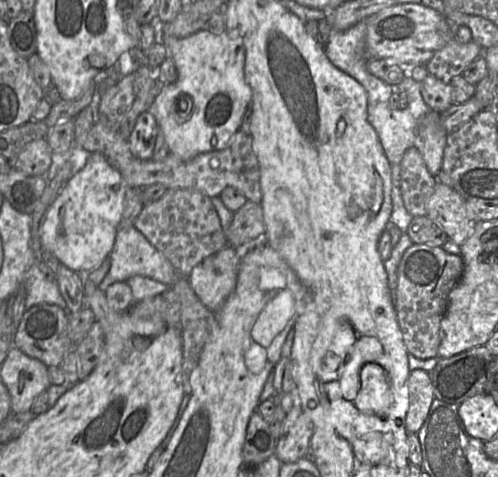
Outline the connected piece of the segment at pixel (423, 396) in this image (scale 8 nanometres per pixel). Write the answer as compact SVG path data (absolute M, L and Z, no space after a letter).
M422 369L410 371L408 393L409 408L405 427L408 434L417 434L423 426L435 398L430 374Z

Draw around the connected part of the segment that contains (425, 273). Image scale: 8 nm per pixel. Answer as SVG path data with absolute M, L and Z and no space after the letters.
M412 244L403 254L397 271L394 304L408 354L418 359L438 355L440 324L451 290L460 280L464 269L461 255L447 253L442 247Z

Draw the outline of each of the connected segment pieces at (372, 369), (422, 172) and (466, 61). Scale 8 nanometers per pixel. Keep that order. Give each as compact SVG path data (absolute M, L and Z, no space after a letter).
M366 363L360 372L360 383L356 406L364 413L385 416L391 403L385 369L377 363Z
M416 146L406 150L401 161L401 194L406 210L413 216L427 215L427 202L437 184Z
M454 38L438 50L427 63L428 72L449 84L454 77L462 75L482 53L482 48L473 40L468 43L459 43Z

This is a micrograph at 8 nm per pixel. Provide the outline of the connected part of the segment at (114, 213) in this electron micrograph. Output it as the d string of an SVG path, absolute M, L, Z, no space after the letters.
M88 154L83 160L83 165L71 176L45 214L41 225L42 249L49 251L61 264L80 274L87 274L100 267L114 247L127 190L122 175L110 165L103 154Z

